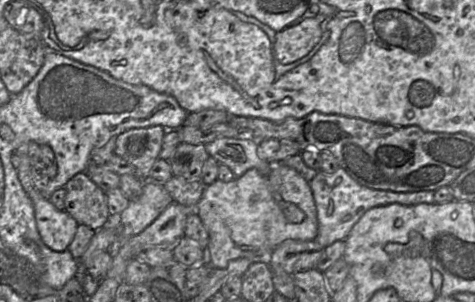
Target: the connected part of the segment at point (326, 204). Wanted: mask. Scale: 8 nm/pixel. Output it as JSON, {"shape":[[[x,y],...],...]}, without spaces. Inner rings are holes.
{"shape":[[[338,168],[333,173],[318,171],[317,175],[308,183],[313,194],[318,219],[318,234],[314,240],[324,248],[337,240],[345,240],[354,224],[371,208],[393,203],[406,206],[434,203],[434,191],[393,192],[375,190],[362,186],[342,168]]]}

